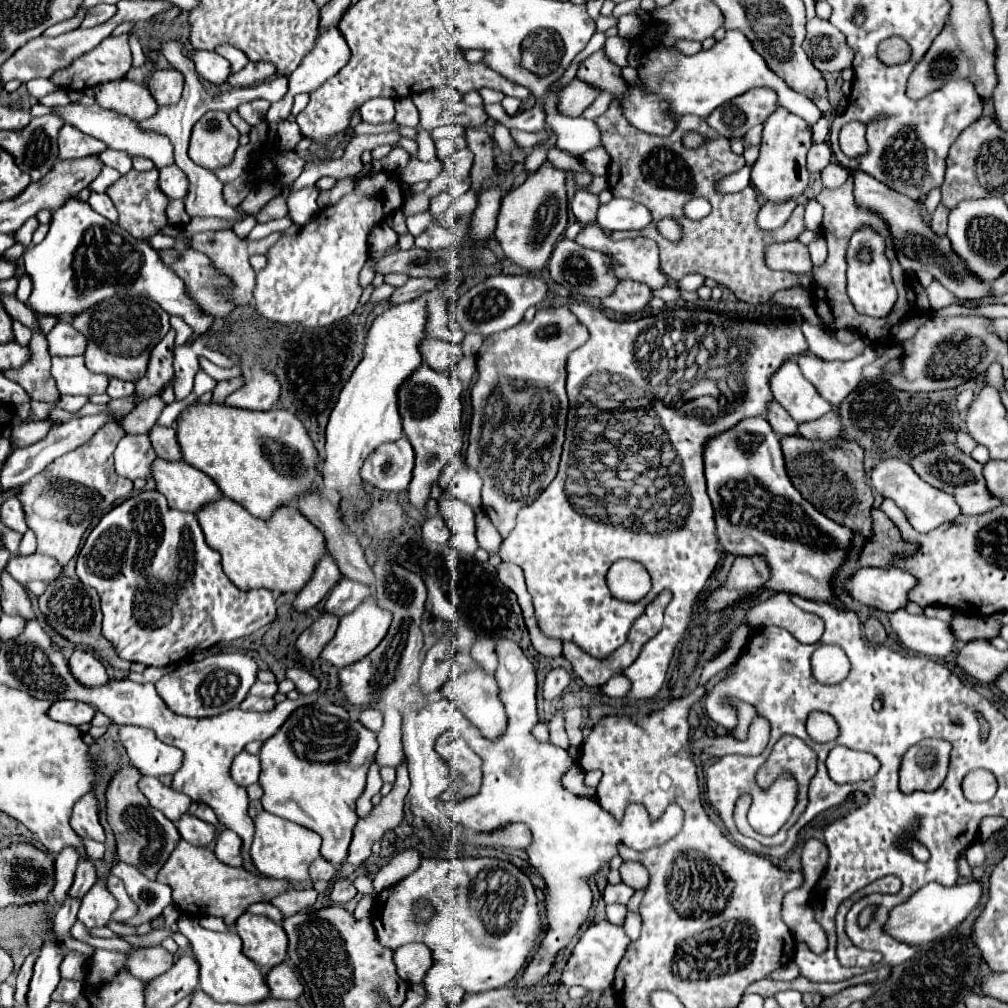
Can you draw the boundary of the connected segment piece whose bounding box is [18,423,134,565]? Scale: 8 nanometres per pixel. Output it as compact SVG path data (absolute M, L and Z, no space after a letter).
M118 423L104 425L86 445L58 457L42 473L20 487L22 493L18 499L24 505L28 527L38 539L38 553L52 555L58 563L66 565L78 553L80 539L92 521L130 497L134 485L114 471L112 459L122 435Z

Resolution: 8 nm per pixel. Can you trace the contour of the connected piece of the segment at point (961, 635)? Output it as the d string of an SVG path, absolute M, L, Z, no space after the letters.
M954 613L952 621L952 633L956 633L956 643L958 649L960 645L966 645L972 639L992 639L1000 631L1000 623L994 621L992 617L968 617L962 613Z

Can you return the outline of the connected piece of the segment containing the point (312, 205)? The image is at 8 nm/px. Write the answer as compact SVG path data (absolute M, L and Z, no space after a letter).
M312 185L312 187L304 187L304 189L288 195L288 209L290 209L290 217L292 217L294 225L302 227L308 221L312 221L312 217L316 217L318 193L320 193L320 189L316 185Z

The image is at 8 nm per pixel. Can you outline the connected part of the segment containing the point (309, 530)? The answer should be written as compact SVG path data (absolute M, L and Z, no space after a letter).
M220 497L216 505L200 509L196 517L204 531L206 543L222 555L224 573L240 589L264 587L270 591L298 593L310 579L316 561L326 551L324 535L292 503L280 505L270 519L258 519L242 505Z

